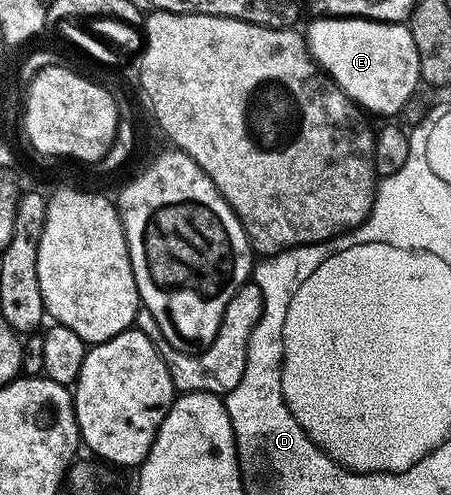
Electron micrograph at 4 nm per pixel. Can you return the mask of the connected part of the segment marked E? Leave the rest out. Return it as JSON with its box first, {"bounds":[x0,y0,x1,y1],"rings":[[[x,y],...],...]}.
{"bounds":[306,17,422,117],"rings":[[[316,17],[313,18],[313,23],[309,25],[306,30],[306,38],[308,40],[309,52],[318,64],[319,70],[327,74],[329,79],[335,81],[340,86],[344,94],[350,96],[356,102],[356,106],[363,109],[365,112],[376,115],[388,115],[384,117],[396,117],[400,110],[407,105],[412,99],[412,94],[416,91],[416,86],[421,86],[422,80],[420,78],[420,62],[418,61],[418,49],[414,45],[414,37],[412,30],[404,23],[379,23],[376,19],[346,19],[343,17]]]}

